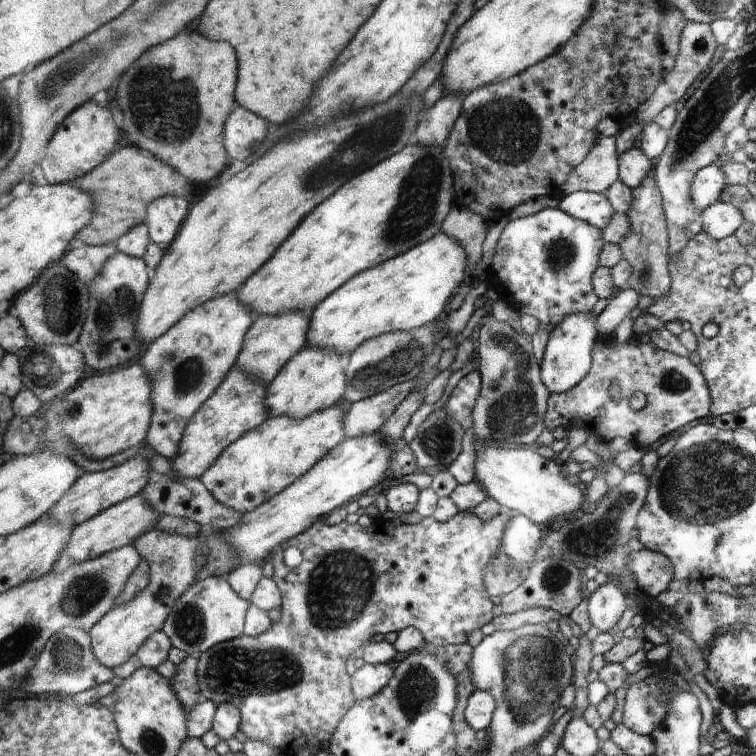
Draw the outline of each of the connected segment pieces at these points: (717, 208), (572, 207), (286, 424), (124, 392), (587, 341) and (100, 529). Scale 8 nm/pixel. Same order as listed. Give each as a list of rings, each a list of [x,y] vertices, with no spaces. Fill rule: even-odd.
[[[722,199],[704,209],[704,212],[701,212],[701,216],[702,230],[710,238],[714,238],[717,241],[732,236],[744,219],[741,210],[738,210],[732,204],[724,203]]]
[[[576,191],[572,194],[561,195],[558,207],[574,218],[599,227],[601,231],[611,224],[615,214],[615,207],[608,202],[607,195],[594,191]]]
[[[341,402],[308,418],[267,417],[256,430],[249,430],[224,449],[222,456],[199,479],[212,498],[236,512],[250,513],[275,497],[344,440],[344,410]]]
[[[139,362],[84,378],[48,409],[48,440],[76,464],[76,476],[80,476],[85,472],[80,466],[82,458],[104,460],[146,442],[152,419],[151,395],[152,382]]]
[[[576,312],[564,318],[560,325],[549,332],[540,366],[543,367],[544,386],[548,387],[552,394],[570,390],[587,376],[591,370],[592,349],[595,348],[594,338],[596,338],[596,316],[586,312]]]
[[[142,492],[127,501],[119,502],[118,505],[111,506],[102,513],[98,513],[90,521],[83,525],[76,526],[70,536],[69,546],[66,546],[62,560],[56,564],[56,572],[64,572],[68,568],[74,568],[76,564],[82,564],[92,558],[98,558],[100,555],[110,553],[111,550],[122,548],[126,545],[132,545],[136,538],[139,538],[154,527],[158,522],[159,514],[156,514],[147,502],[142,498]]]

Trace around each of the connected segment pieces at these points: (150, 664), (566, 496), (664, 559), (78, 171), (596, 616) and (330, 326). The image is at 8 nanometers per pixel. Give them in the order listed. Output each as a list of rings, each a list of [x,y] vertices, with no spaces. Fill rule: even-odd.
[[[162,630],[158,633],[151,634],[143,642],[143,645],[140,646],[139,652],[135,656],[140,660],[142,667],[156,669],[166,660],[178,666],[180,662],[184,661],[187,654],[182,652],[182,650],[174,648],[170,639]]]
[[[487,445],[476,451],[474,470],[475,479],[489,498],[496,500],[500,506],[509,508],[511,513],[527,516],[539,526],[558,516],[576,512],[584,502],[582,490],[578,488],[578,484],[570,484],[562,476],[556,459],[542,458],[530,448]]]
[[[646,548],[630,554],[630,570],[632,580],[638,584],[636,588],[650,598],[668,589],[668,584],[674,579],[674,566],[668,557]]]
[[[85,102],[80,110],[70,114],[60,130],[56,132],[52,144],[47,148],[47,155],[42,162],[45,178],[52,185],[74,183],[78,176],[85,176],[92,169],[98,168],[104,156],[112,152],[118,142],[118,128],[112,120],[110,108],[98,106],[92,102]]]
[[[609,579],[588,598],[588,614],[601,632],[613,632],[626,608],[624,582]]]
[[[440,231],[440,234],[422,242],[420,246],[355,274],[352,282],[336,289],[336,294],[332,294],[324,306],[316,305],[314,314],[310,314],[312,318],[309,318],[306,346],[312,350],[334,350],[347,358],[369,338],[387,332],[419,329],[442,314],[446,302],[462,282],[464,270],[464,248],[454,238]]]

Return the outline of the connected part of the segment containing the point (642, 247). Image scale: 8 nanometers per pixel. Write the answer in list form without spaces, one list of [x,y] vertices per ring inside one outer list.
[[[646,175],[642,184],[632,188],[632,204],[624,212],[628,217],[628,232],[618,246],[622,251],[623,259],[630,264],[630,278],[628,286],[639,297],[650,296],[651,298],[664,298],[668,296],[671,288],[671,276],[668,270],[669,262],[669,236],[667,222],[664,218],[662,196],[655,179]]]

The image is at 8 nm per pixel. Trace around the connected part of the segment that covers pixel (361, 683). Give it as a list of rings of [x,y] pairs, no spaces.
[[[365,663],[352,674],[352,694],[356,700],[370,698],[382,690],[394,676],[394,667],[391,664],[373,665]]]

